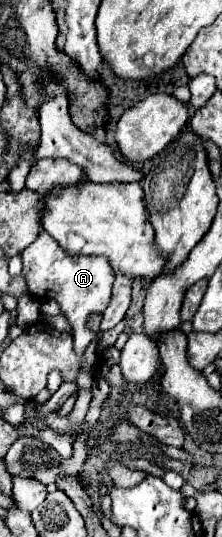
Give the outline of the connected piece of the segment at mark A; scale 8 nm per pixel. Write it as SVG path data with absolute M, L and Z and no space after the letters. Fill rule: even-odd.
M44 230L38 234L38 238L22 250L22 264L24 264L24 278L28 292L38 300L56 300L62 308L62 314L70 322L74 330L74 348L78 354L86 350L88 342L94 340L96 332L90 332L86 328L88 316L92 312L104 312L110 302L112 282L114 282L114 270L110 268L110 262L104 256L70 256L66 254L60 244L50 238Z

